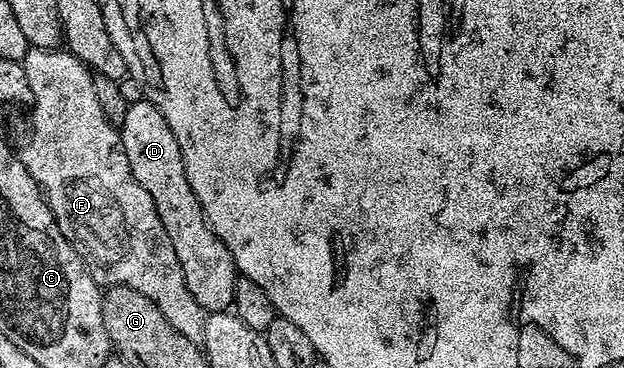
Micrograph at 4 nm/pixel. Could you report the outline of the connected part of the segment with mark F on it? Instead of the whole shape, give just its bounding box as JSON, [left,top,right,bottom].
[21,46,205,343]

